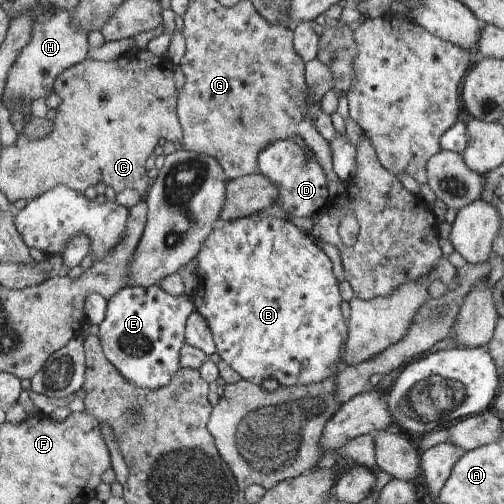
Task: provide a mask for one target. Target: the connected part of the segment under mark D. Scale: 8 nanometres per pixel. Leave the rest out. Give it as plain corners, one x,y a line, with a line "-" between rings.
292,138
270,142
257,157
257,170
278,188
279,198
276,202
292,219
316,218
316,215
332,202
329,192
330,176
326,174
311,149
298,145

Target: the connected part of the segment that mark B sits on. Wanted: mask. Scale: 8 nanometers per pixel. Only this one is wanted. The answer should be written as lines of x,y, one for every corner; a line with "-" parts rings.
260,210
232,221
219,221
213,232
206,236
205,243
202,244
202,248
198,250
198,254
195,256
195,261
195,274
199,282
194,294
197,301
196,311
207,319
218,356
220,356
222,362
238,372
242,379
261,385
264,380
274,378
283,387
293,387
322,383
323,380
337,374
339,364
336,364
336,362
340,363
343,358
349,328
346,328
346,322
344,322
342,312
340,312
340,300
342,298
338,294
338,280
332,272
332,260
318,248
318,244
308,234
304,234
292,222
288,222
288,218
278,218
278,216
268,214
267,211

